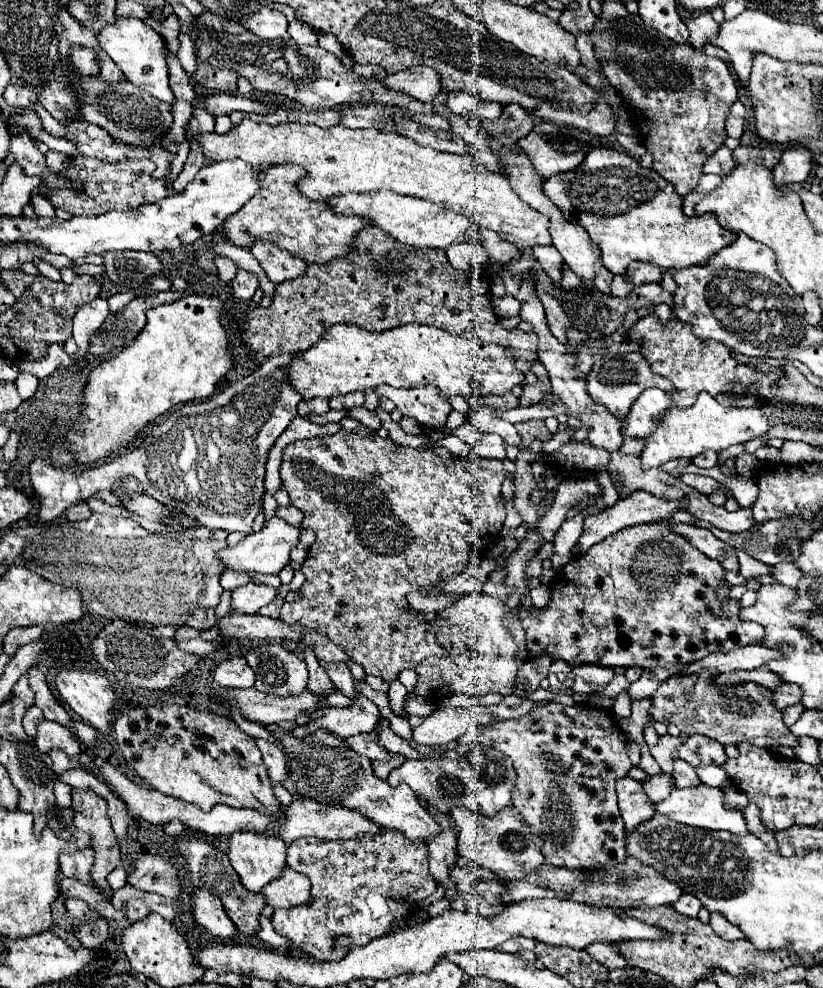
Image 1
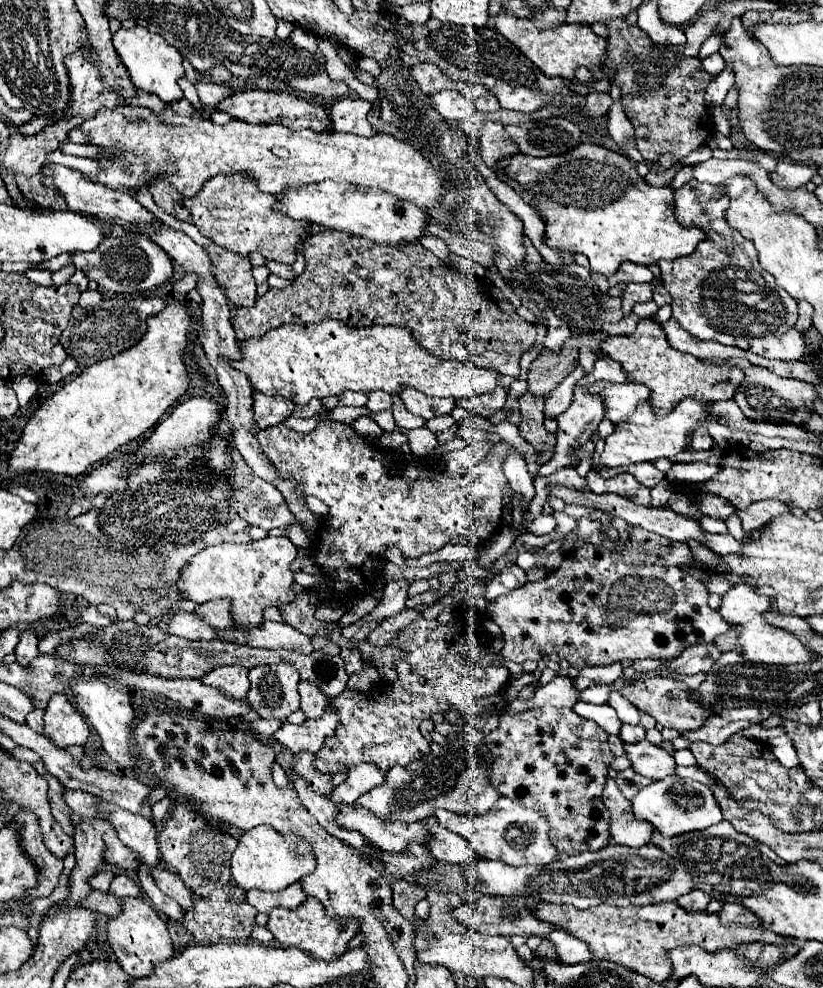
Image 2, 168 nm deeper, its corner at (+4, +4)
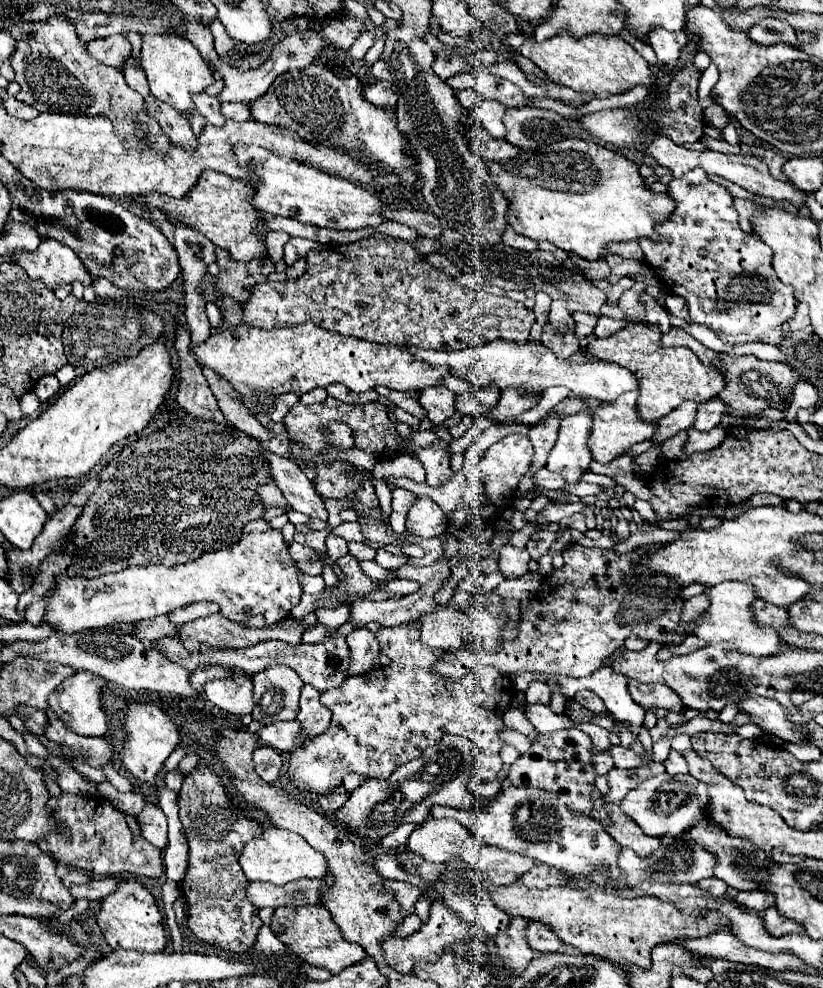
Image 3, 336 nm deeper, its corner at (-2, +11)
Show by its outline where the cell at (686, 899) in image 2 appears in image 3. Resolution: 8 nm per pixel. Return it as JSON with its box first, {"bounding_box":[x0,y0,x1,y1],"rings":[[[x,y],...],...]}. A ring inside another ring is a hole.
{"bounding_box":[695,878,727,896],"rings":[[[707,878],[707,880],[701,880],[701,884],[695,884],[695,886],[701,888],[701,890],[711,892],[713,896],[721,896],[721,894],[725,894],[725,890],[727,890],[727,884],[725,884],[723,880],[719,880],[719,878]]]}

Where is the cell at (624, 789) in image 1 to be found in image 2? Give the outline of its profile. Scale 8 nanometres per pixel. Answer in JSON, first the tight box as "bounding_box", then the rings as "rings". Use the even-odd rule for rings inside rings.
{"bounding_box":[603,779,653,849],"rings":[[[609,779],[603,789],[603,805],[611,813],[609,823],[609,835],[613,845],[625,845],[639,849],[651,841],[653,827],[647,821],[637,821],[631,803],[623,797],[623,793],[617,789],[615,781]]]}

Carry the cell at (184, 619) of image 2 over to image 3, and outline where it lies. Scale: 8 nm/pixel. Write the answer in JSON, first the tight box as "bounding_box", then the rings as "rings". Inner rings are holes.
{"bounding_box":[135,616,179,640],"rings":[[[157,616],[157,618],[151,618],[151,620],[141,620],[135,628],[135,636],[139,640],[155,640],[155,638],[161,638],[161,636],[177,636],[179,632],[179,626],[173,624],[169,620],[169,616]]]}

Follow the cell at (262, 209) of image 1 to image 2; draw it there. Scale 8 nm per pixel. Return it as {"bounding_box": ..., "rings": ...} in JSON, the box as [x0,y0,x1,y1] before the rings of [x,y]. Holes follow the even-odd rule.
{"bounding_box":[183,175,309,265],"rings":[[[217,175],[211,177],[195,197],[185,199],[183,207],[189,209],[193,225],[201,235],[211,239],[215,245],[241,257],[249,257],[259,251],[269,261],[291,265],[299,243],[307,237],[309,223],[285,217],[275,209],[275,203],[277,199],[269,193],[261,193],[247,175]]]}

